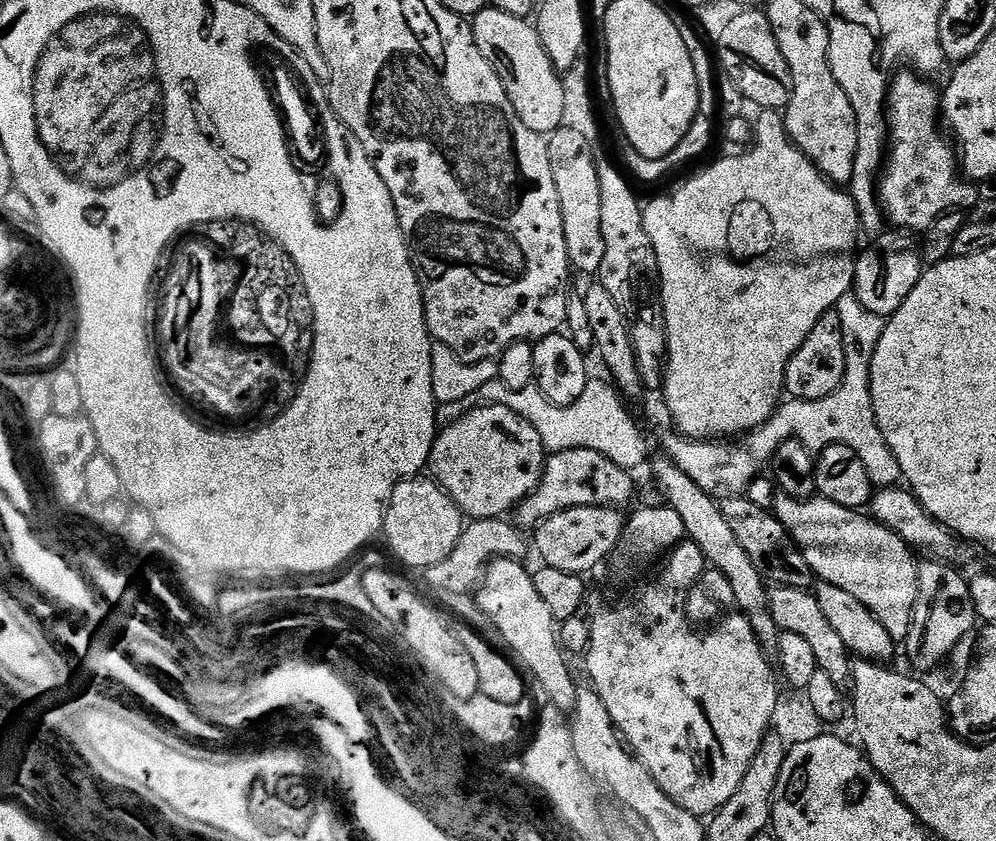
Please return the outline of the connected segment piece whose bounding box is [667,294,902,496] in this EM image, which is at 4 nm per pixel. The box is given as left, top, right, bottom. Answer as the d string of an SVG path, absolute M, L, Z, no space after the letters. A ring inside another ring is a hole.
M854 294L843 296L834 311L838 318L842 318L842 350L846 350L846 374L840 388L821 400L785 399L761 428L747 433L745 440L748 441L741 448L735 448L732 442L676 438L667 455L686 478L709 494L738 496L747 493L750 482L761 475L763 468L760 467L771 461L782 442L801 440L813 454L835 444L854 450L854 454L862 458L862 466L866 466L872 475L873 489L895 488L901 483L898 458L894 458L894 450L890 450L886 438L882 438L882 430L878 430L870 394L870 366L874 362L874 350L878 350L878 342L884 333L885 317L870 314Z

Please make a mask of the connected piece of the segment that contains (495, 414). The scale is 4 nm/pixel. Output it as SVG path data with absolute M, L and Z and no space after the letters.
M486 404L439 429L432 447L430 476L472 520L504 518L540 485L546 453L538 430L514 410Z

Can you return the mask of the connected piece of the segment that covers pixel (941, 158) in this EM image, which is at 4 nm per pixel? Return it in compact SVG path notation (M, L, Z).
M916 70L897 71L888 85L886 123L886 159L878 180L878 195L887 223L896 227L893 229L903 230L908 234L923 234L930 226L934 226L934 222L938 222L938 218L942 218L948 212L971 210L976 207L977 185L962 175L957 149L942 131L942 92L939 87L935 88L930 81L923 80Z

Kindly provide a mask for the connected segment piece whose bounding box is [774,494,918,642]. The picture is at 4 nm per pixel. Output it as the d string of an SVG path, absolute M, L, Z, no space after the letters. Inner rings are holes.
M780 494L776 497L774 514L806 558L813 577L830 586L839 586L841 590L846 590L846 594L858 598L858 602L862 602L862 606L866 606L866 610L870 610L870 614L874 614L874 618L878 618L878 622L886 626L890 638L897 642L903 642L907 638L914 614L914 602L918 598L918 560L915 560L917 557L905 540L898 538L898 534L891 532L884 524L872 519L871 515L855 508L838 506L838 502L823 498L798 501L793 496Z

